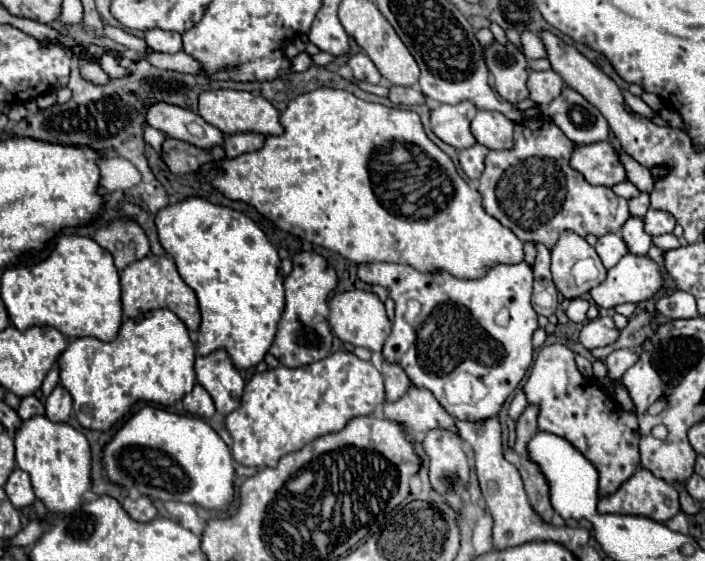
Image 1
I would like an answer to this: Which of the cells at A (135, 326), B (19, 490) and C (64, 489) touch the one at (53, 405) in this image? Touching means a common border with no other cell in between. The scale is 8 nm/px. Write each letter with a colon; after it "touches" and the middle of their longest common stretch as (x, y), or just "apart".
A: touches (69, 395)
B: apart
C: touches (54, 421)

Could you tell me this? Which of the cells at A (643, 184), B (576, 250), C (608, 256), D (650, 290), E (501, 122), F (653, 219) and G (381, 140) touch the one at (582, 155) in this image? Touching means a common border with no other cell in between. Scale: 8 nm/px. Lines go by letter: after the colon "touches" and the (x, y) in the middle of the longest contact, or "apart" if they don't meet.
A: touches (618, 158)
B: apart
C: apart
D: apart
E: apart
F: apart
G: apart

